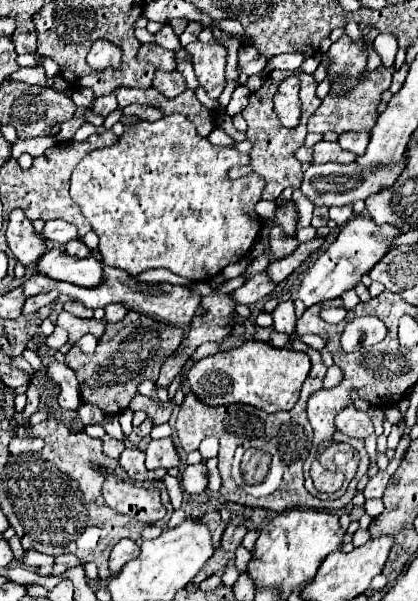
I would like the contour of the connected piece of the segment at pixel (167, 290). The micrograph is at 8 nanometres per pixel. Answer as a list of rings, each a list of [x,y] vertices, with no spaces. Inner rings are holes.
[[[105,268],[105,284],[101,288],[77,288],[75,284],[65,284],[61,280],[53,280],[43,274],[35,274],[23,284],[23,290],[25,290],[25,296],[35,296],[41,292],[57,290],[61,294],[69,294],[69,298],[73,298],[73,300],[83,302],[87,308],[105,308],[111,302],[119,302],[127,310],[145,314],[149,318],[161,318],[163,322],[183,324],[183,326],[189,326],[195,316],[205,314],[205,310],[201,308],[199,292],[195,292],[191,288],[183,288],[183,286],[173,286],[173,284],[151,284],[151,282],[135,280],[127,272],[121,272],[117,268]]]

